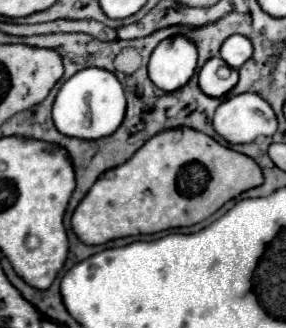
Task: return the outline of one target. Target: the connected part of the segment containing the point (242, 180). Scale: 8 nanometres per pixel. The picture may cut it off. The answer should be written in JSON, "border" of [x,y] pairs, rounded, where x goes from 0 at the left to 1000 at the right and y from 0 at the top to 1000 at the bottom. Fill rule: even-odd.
{"border":[[[570,396],[437,500],[360,524],[255,646],[255,707],[297,744],[675,689],[857,579],[920,561],[913,512],[857,470],[773,445],[696,396]]]}

